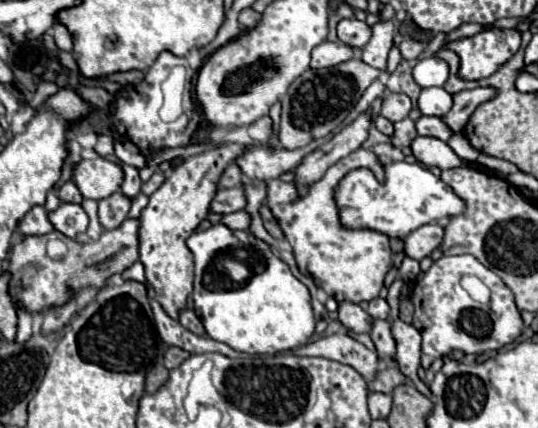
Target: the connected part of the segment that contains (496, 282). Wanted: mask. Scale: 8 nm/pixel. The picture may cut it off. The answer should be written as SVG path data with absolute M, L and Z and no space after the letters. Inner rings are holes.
M443 255L433 261L427 273L421 273L411 283L411 301L415 305L415 327L423 337L421 347L421 365L429 367L433 359L447 355L453 349L461 349L463 353L483 353L491 349L501 349L507 343L513 343L521 335L521 315L515 307L511 289L483 263L479 263L473 255ZM465 273L473 273L477 277L491 279L491 303L483 305L473 301L467 291L461 287L459 279Z

